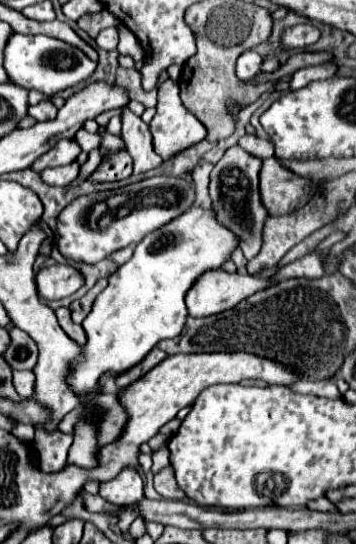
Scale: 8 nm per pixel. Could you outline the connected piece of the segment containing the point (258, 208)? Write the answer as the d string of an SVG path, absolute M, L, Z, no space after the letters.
M236 145L224 153L224 157L214 165L210 173L210 197L212 197L212 209L216 213L216 219L220 221L220 225L230 229L240 239L240 249L244 251L246 259L252 259L260 253L262 227L268 217L258 193L260 167L262 167L260 159L250 157L250 153L242 151Z

